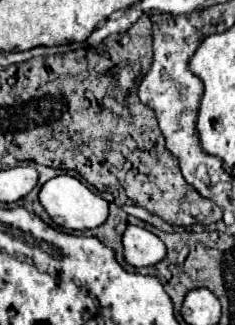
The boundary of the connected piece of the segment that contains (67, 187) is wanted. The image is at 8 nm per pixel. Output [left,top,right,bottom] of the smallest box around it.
[39,176,109,230]

